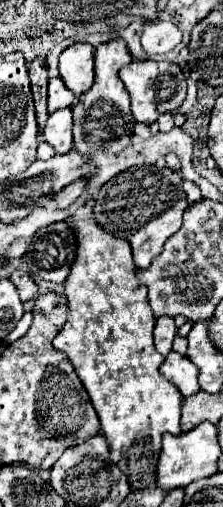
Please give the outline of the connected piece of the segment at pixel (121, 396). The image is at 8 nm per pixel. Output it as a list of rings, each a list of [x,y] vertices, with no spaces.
[[[68,216],[66,222],[74,230],[78,248],[74,266],[70,268],[68,280],[64,282],[64,292],[68,300],[68,320],[62,326],[62,332],[54,338],[52,346],[68,354],[68,360],[74,364],[74,370],[98,412],[102,432],[110,442],[110,458],[128,476],[132,490],[154,488],[162,434],[180,434],[182,394],[168,378],[162,378],[162,374],[158,372],[160,364],[164,362],[164,356],[158,354],[158,350],[154,348],[152,330],[156,316],[152,316],[146,298],[146,288],[136,280],[136,266],[128,240],[114,238],[112,234],[104,232],[104,228],[100,228],[94,218],[76,220],[74,216]]]

